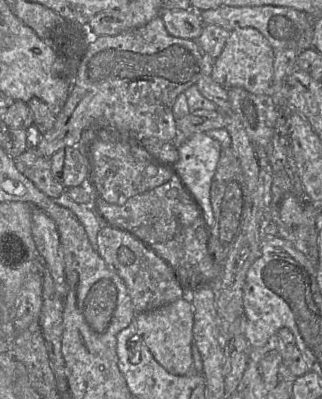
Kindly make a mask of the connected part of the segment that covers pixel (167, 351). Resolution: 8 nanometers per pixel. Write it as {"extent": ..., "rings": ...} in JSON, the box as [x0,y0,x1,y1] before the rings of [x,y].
{"extent":[135,294,194,375],"rings":[[[189,294],[186,297],[178,299],[170,304],[155,310],[137,314],[135,317],[137,323],[138,335],[144,340],[145,344],[153,354],[157,362],[168,372],[174,375],[186,375],[193,371],[194,360],[191,351],[191,342],[193,337],[194,309],[189,300]]]}

